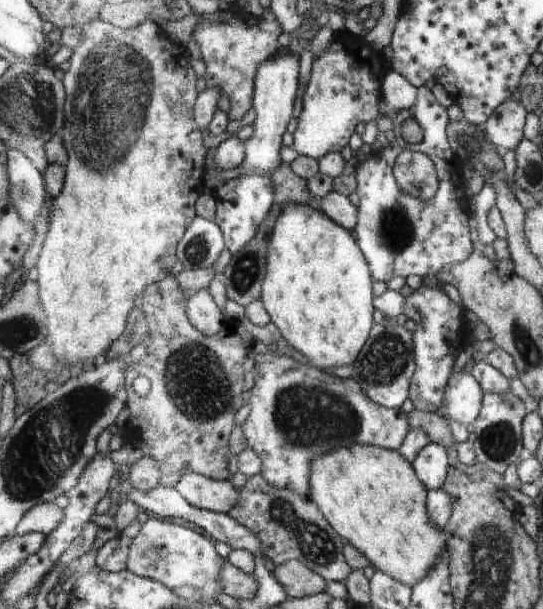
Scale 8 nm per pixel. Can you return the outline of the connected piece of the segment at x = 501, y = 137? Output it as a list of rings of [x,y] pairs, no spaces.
[[[510,99],[500,105],[488,118],[484,133],[501,152],[515,149],[515,146],[523,141],[522,127],[526,110],[520,101]]]

